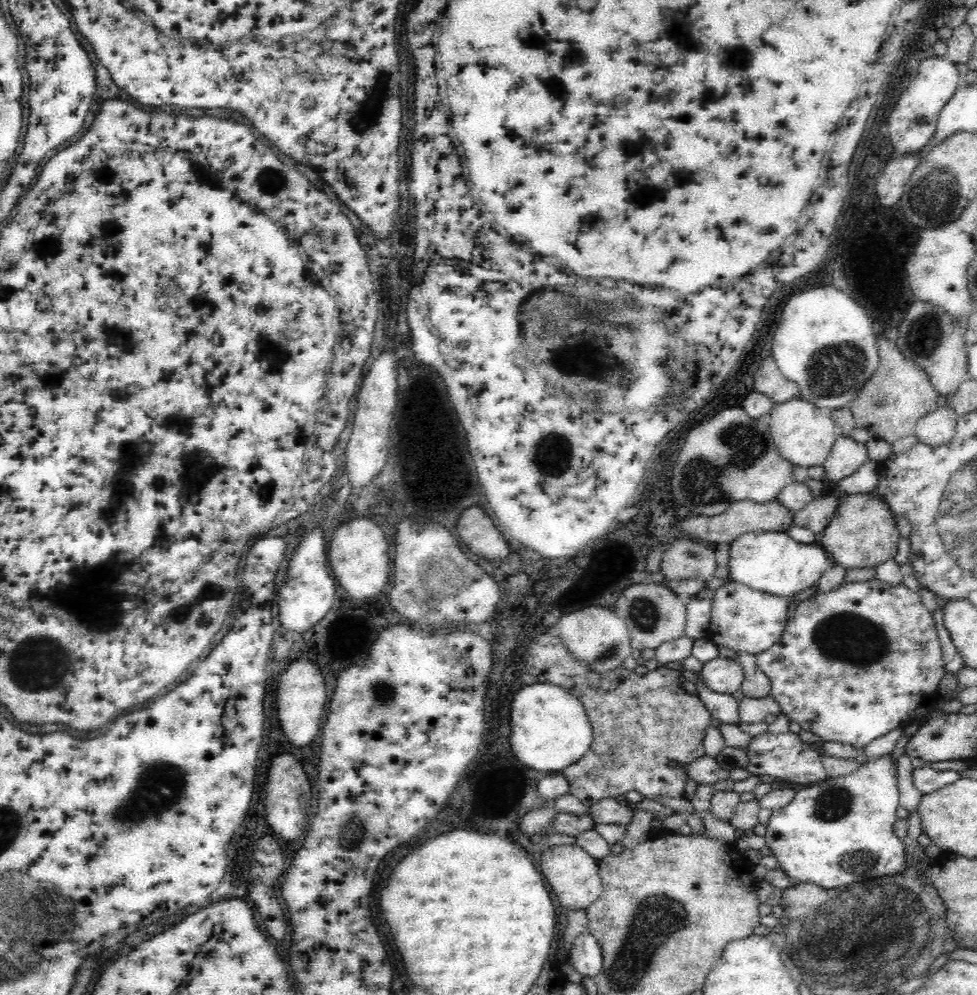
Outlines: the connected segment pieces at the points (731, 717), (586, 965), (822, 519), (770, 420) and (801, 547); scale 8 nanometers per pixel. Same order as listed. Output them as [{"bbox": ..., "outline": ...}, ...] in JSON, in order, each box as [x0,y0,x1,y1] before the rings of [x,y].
[{"bbox":[696,676,740,724],"outline":[[[699,676],[696,686],[700,700],[714,719],[718,719],[722,724],[740,723],[738,700],[735,697],[710,690]]]},{"bbox":[569,931,602,978],"outline":[[[590,931],[580,934],[569,952],[569,962],[583,978],[594,978],[602,971],[602,949]]]},{"bbox":[794,496,840,534],"outline":[[[836,496],[816,497],[802,511],[795,513],[794,522],[820,534],[836,514],[840,498]]]},{"bbox":[766,399,836,467],"outline":[[[806,399],[788,400],[773,404],[766,418],[776,449],[786,461],[801,467],[821,466],[834,447],[836,436],[835,422],[829,411],[821,409]]]},{"bbox":[729,531,831,597],"outline":[[[785,531],[747,532],[729,542],[729,579],[754,590],[791,597],[819,582],[831,562],[824,547],[796,542]]]}]

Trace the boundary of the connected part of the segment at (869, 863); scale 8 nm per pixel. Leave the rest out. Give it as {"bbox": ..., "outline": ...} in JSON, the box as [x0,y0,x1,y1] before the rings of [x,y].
{"bbox":[765,753,908,889],"outline":[[[890,753],[870,757],[850,774],[827,777],[826,781],[807,784],[796,791],[788,804],[773,810],[766,822],[765,841],[779,866],[792,882],[812,883],[825,889],[838,888],[866,879],[902,874],[908,866],[907,849],[902,839],[894,834],[896,808],[899,806],[896,760]]]}

